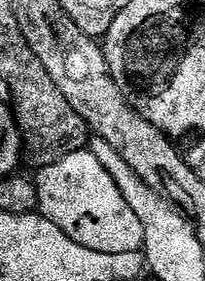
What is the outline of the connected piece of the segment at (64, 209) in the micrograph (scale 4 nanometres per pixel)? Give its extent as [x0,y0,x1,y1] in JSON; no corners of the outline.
[34,147,142,253]

